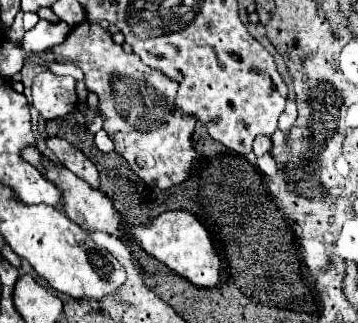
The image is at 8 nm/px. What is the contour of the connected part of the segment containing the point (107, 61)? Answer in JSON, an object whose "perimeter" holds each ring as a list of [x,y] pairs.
{"perimeter":[[[83,21],[77,27],[71,29],[67,39],[53,49],[55,61],[59,63],[75,63],[85,73],[85,85],[87,89],[95,91],[99,95],[99,109],[105,115],[103,129],[111,135],[115,141],[115,151],[125,157],[125,161],[131,165],[131,169],[147,183],[155,185],[159,189],[169,189],[173,185],[183,183],[189,177],[193,159],[197,157],[197,151],[191,145],[191,133],[197,123],[197,119],[187,117],[183,113],[175,111],[175,95],[177,95],[177,81],[171,81],[163,73],[149,69],[143,65],[143,61],[135,53],[125,53],[121,45],[113,43],[111,33],[103,29],[101,25]]]}

